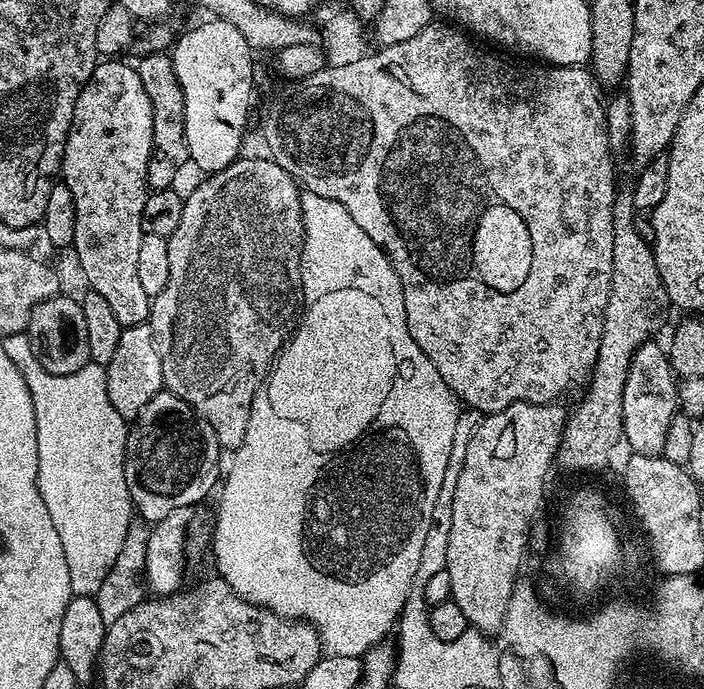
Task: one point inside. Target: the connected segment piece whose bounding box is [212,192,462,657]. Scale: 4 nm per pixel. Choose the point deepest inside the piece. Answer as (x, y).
(327, 503)

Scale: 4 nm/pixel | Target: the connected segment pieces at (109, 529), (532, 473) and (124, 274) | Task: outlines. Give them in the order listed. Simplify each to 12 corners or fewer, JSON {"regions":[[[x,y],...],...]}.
{"regions":[[[3,337],[34,404],[38,490],[72,595],[134,522],[129,421],[105,365],[51,376]],[[563,403],[487,413],[454,486],[446,570],[499,633]],[[99,61],[59,175],[76,260],[121,329],[138,283],[154,118],[135,67]]]}

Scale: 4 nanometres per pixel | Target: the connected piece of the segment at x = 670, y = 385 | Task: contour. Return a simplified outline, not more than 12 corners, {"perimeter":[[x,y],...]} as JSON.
{"perimeter":[[663,345],[635,351],[623,387],[623,439],[659,456],[679,387]]}

